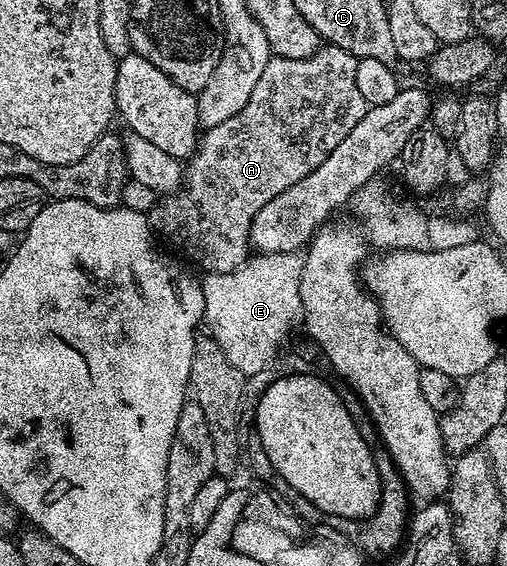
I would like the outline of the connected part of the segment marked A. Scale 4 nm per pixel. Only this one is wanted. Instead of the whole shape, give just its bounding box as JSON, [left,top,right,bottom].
[148,45,367,274]

